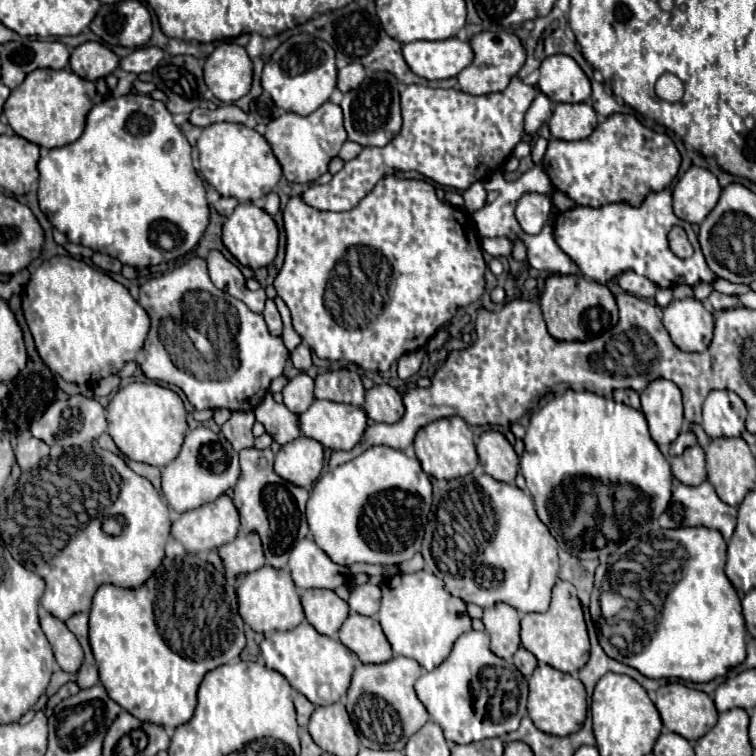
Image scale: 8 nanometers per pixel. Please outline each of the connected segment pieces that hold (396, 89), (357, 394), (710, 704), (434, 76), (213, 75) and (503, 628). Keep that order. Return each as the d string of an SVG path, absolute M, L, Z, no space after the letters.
M372 73L356 91L348 91L340 103L348 141L362 147L384 147L402 127L400 117L400 83L388 73Z
M350 369L326 371L316 377L316 399L328 399L336 403L346 403L354 407L362 407L364 403L364 387L360 375Z
M666 683L656 691L654 705L668 731L682 735L690 743L706 735L718 719L714 701L682 683Z
M456 37L444 41L412 41L402 45L402 55L408 67L428 81L456 77L474 59L470 45Z
M222 43L206 59L204 81L216 99L234 103L250 91L252 61L244 47L236 43Z
M496 603L484 609L482 623L490 635L490 651L506 661L512 661L512 655L520 647L518 611L506 603Z

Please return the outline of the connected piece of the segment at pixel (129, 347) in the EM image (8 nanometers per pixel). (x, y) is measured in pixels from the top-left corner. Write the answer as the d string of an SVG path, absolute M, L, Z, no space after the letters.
M56 255L32 273L22 293L22 311L44 365L64 381L76 385L88 385L102 377L116 375L128 361L134 361L150 329L148 313L132 299L124 285L70 255Z

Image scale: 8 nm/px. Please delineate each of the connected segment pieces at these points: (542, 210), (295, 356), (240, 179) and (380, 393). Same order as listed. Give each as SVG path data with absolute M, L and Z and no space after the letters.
M526 193L516 205L516 219L528 235L536 235L544 225L552 223L556 213L552 211L552 199L540 193Z
M300 343L300 345L290 353L290 359L292 359L292 363L294 363L300 371L308 371L310 365L312 365L310 347L308 347L306 343Z
M214 123L202 129L198 137L200 175L222 195L236 197L240 203L254 203L266 197L280 181L280 163L268 141L254 129L240 123Z
M374 385L372 389L366 391L364 411L366 411L368 419L372 419L372 421L396 423L404 415L402 397L390 385Z

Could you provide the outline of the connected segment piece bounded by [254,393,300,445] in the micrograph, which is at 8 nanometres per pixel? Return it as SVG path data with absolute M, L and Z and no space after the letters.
M268 393L260 405L254 409L256 421L260 421L266 427L266 433L280 445L292 443L300 437L300 429L296 423L296 413L288 411L286 405L280 405L272 399L272 393Z

